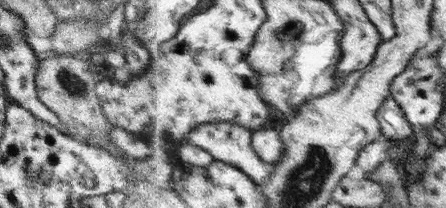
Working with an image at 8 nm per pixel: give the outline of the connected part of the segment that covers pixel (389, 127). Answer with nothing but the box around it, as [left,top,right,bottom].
[379,95,415,141]

